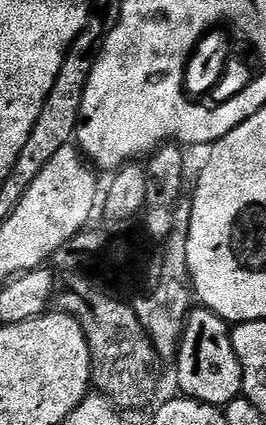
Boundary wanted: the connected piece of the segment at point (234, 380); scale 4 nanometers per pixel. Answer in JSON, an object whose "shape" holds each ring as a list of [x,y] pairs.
{"shape":[[[196,308],[189,313],[180,351],[174,359],[176,365],[176,382],[180,385],[179,393],[196,402],[205,402],[207,406],[223,408],[229,406],[242,394],[242,368],[234,352],[232,331],[229,323],[212,310]]]}

